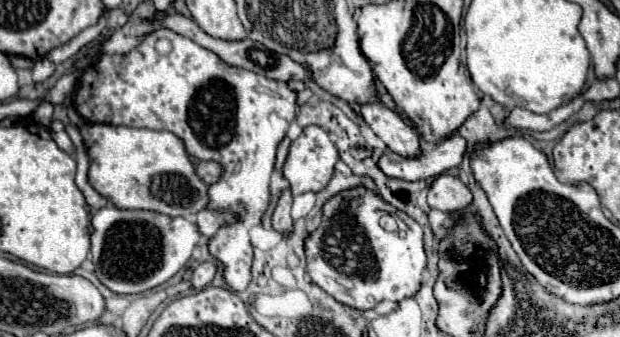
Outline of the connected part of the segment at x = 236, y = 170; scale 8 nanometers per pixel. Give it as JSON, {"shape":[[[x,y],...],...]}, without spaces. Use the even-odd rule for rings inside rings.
{"shape":[[[157,29],[143,39],[139,47],[127,55],[103,55],[101,61],[87,67],[79,79],[73,105],[87,123],[109,123],[127,127],[145,127],[155,131],[171,131],[185,141],[191,157],[199,161],[217,161],[223,165],[225,175],[209,187],[209,209],[233,209],[241,215],[235,225],[223,227],[209,239],[209,251],[225,265],[225,281],[233,291],[243,291],[251,281],[253,249],[249,243],[249,229],[261,223],[269,205],[269,181],[275,165],[275,151],[283,141],[291,121],[297,117],[297,93],[285,81],[275,81],[253,71],[231,67],[221,61],[213,51],[199,47],[191,39],[177,35],[169,29]],[[169,39],[173,49],[169,55],[159,55],[155,43]]]}

